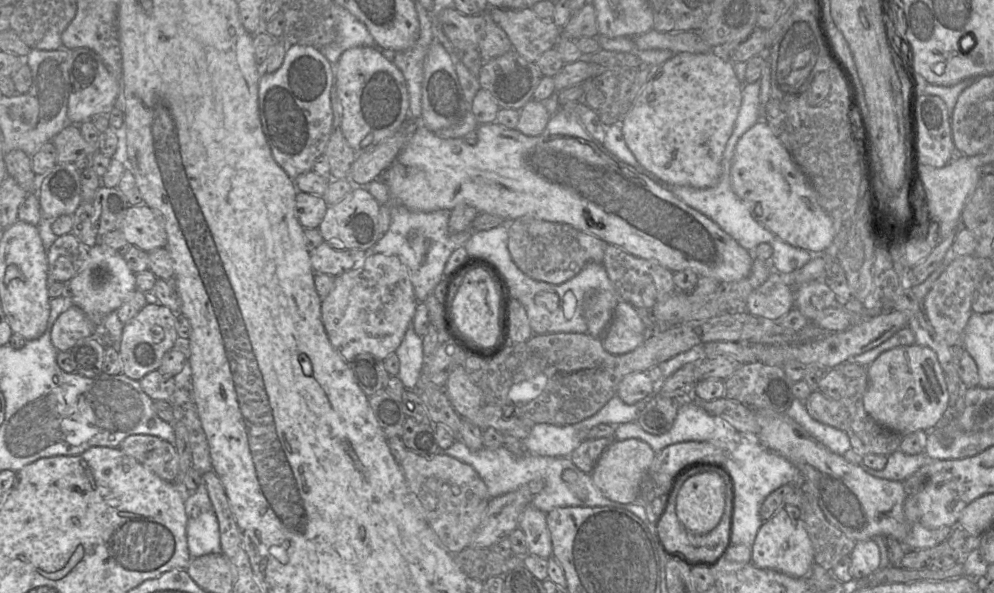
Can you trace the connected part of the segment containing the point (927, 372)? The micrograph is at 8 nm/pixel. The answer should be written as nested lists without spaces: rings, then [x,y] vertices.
[[[916,343],[896,347],[882,353],[867,367],[868,387],[863,396],[865,411],[881,426],[906,436],[912,432],[931,430],[949,408],[949,394],[943,370],[935,351]]]

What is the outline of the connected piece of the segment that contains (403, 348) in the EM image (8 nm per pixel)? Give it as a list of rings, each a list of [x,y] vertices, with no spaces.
[[[412,325],[407,329],[405,336],[395,351],[400,363],[398,378],[407,390],[418,392],[418,381],[425,362],[423,341]]]

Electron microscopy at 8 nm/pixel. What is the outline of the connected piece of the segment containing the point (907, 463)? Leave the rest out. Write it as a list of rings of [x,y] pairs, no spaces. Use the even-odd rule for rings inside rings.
[[[900,449],[887,456],[887,464],[883,470],[874,470],[864,464],[862,469],[871,476],[890,481],[905,481],[931,459],[925,452],[908,455]]]

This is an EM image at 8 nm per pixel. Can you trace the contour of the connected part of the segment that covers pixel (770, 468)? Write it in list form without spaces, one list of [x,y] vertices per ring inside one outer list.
[[[692,399],[681,401],[672,428],[665,434],[653,435],[645,432],[637,422],[629,422],[615,427],[614,440],[639,439],[647,443],[655,453],[669,445],[684,441],[708,442],[725,451],[725,462],[718,461],[730,472],[734,483],[734,514],[732,518],[731,545],[753,546],[763,521],[760,508],[765,498],[779,487],[798,481],[800,472],[788,459],[765,448],[757,437],[749,437],[735,430],[718,416],[704,410]]]

